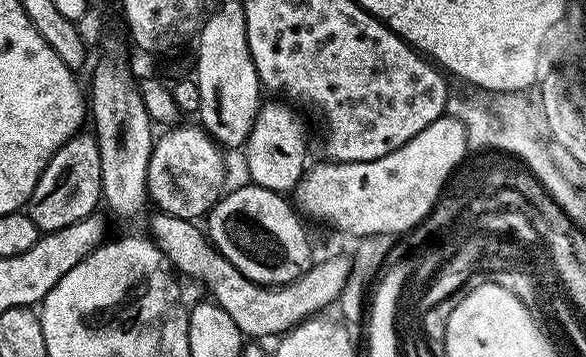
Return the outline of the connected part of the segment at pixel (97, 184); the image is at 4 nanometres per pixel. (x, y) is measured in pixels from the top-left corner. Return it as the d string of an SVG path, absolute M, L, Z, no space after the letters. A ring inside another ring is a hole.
M78 134L47 162L39 182L27 205L31 222L35 222L38 233L58 232L63 226L71 226L83 218L94 215L103 200L101 191L101 163L96 135ZM98 204L98 208L97 208Z

